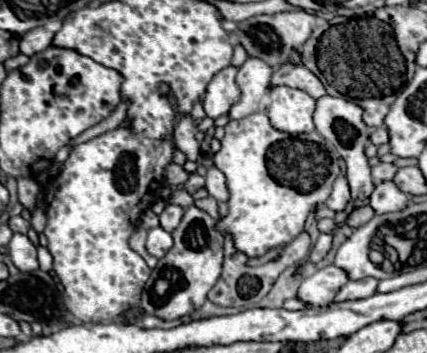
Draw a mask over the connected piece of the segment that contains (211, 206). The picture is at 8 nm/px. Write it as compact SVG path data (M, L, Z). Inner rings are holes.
M206 197L206 199L196 199L196 205L200 207L200 209L204 209L208 215L212 215L214 219L218 219L220 217L220 213L218 213L218 201L214 199L214 197Z

